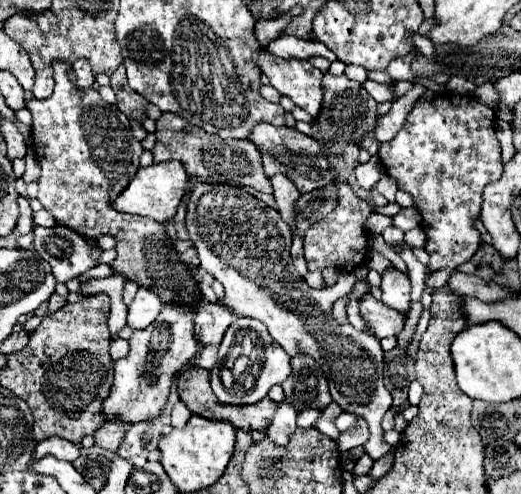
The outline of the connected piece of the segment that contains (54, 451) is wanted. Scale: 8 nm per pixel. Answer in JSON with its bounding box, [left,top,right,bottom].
[34,437,80,461]

